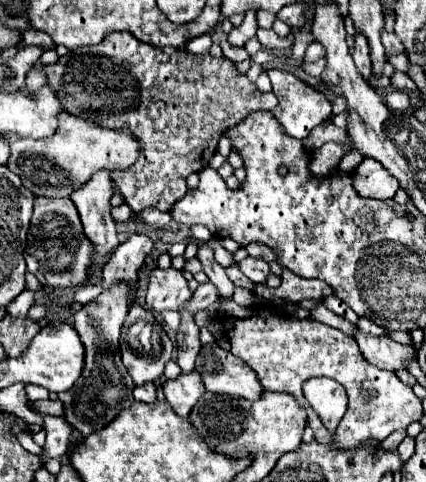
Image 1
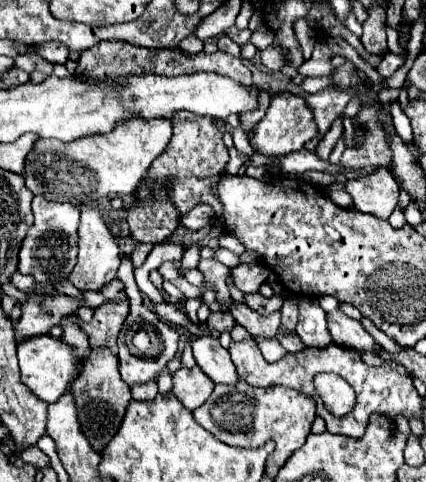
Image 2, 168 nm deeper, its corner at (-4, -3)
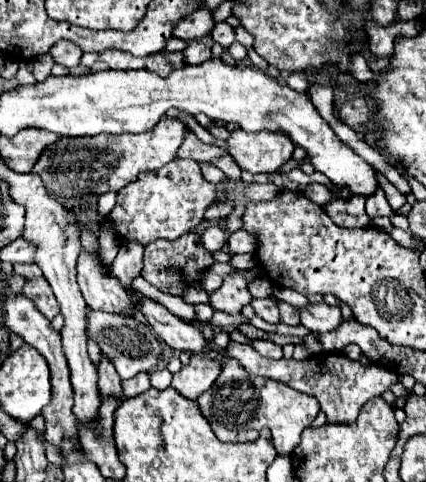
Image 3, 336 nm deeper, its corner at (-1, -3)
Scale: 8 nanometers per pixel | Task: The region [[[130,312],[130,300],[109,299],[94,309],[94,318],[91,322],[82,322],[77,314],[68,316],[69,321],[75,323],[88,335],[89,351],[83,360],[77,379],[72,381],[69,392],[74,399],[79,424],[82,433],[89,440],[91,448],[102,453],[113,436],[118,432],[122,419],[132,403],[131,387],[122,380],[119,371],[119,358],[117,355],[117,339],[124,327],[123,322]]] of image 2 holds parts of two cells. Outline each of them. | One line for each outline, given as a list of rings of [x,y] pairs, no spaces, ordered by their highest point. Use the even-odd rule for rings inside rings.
[[[128,297],[124,300],[109,299],[94,309],[94,318],[88,324],[82,322],[76,313],[68,316],[68,319],[88,335],[90,347],[108,347],[117,355],[117,339],[129,312]]]
[[[89,347],[79,375],[72,381],[69,392],[74,399],[82,433],[89,440],[91,448],[102,453],[104,447],[118,432],[128,406],[133,401],[131,387],[121,378],[118,355],[115,355],[108,347]]]

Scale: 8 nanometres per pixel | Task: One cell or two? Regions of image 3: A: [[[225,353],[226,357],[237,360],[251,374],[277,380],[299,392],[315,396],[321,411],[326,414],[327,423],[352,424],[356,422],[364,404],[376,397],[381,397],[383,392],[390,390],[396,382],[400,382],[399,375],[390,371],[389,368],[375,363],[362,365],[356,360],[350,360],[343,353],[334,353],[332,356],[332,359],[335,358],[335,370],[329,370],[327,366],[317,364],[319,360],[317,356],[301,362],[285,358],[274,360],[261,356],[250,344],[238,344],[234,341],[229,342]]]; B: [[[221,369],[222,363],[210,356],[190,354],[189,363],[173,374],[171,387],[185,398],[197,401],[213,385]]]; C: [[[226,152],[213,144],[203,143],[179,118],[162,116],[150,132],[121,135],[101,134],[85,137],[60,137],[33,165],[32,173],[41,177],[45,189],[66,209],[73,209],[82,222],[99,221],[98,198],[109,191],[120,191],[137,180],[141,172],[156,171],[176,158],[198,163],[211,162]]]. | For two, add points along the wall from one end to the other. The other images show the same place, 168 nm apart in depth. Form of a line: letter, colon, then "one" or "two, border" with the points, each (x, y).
A: one
B: one
C: two, border (189, 131), (184, 135), (182, 143), (176, 152), (176, 157)

